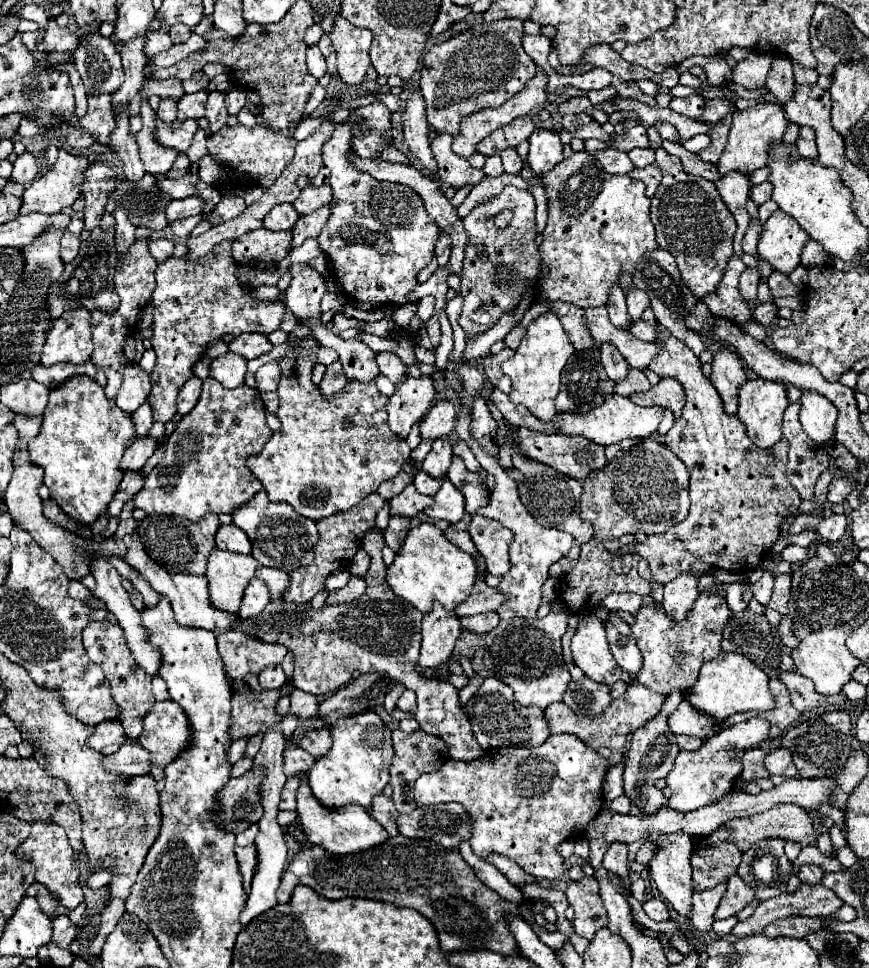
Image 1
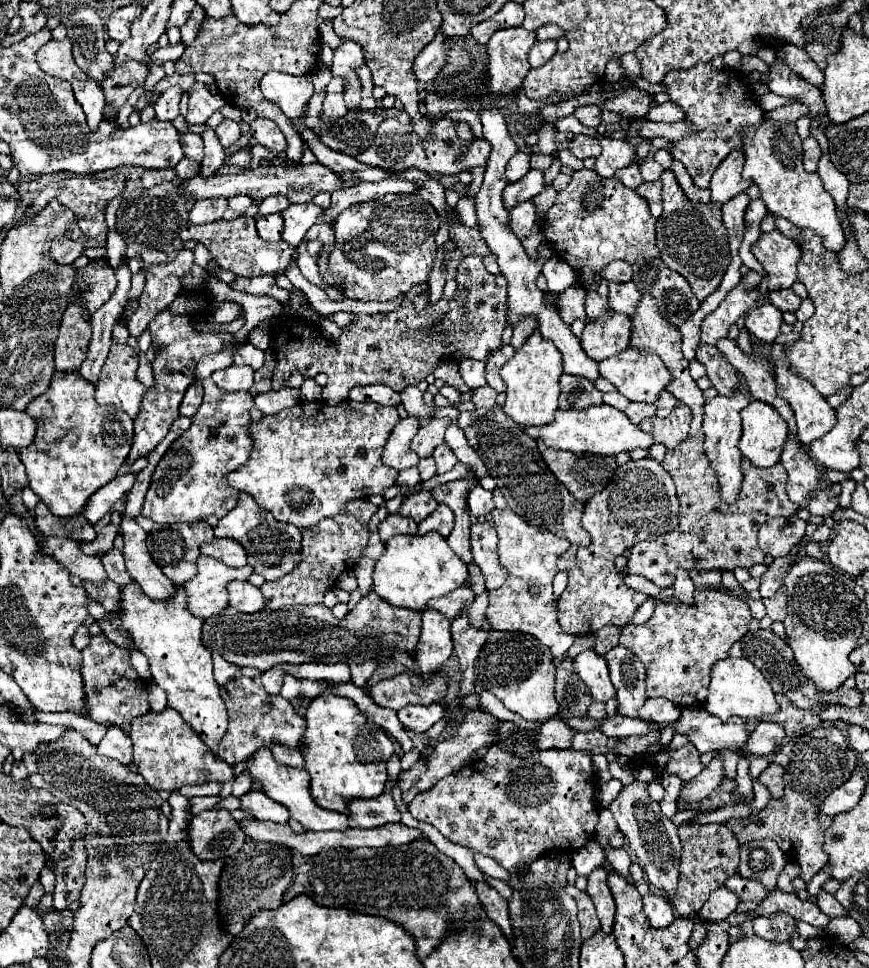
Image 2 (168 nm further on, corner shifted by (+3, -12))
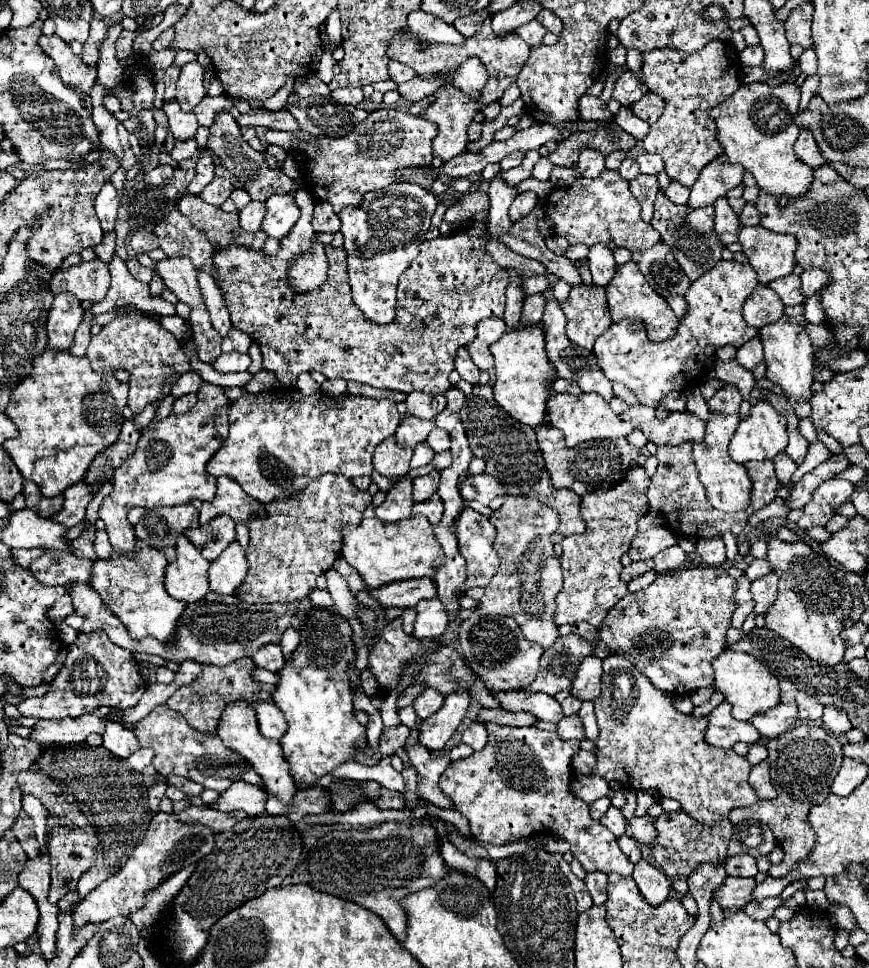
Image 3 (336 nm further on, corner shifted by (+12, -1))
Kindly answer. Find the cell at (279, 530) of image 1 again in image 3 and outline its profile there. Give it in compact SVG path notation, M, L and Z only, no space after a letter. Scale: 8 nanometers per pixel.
M218 477L216 497L210 503L202 503L200 523L208 523L212 517L218 517L220 513L232 517L234 523L248 525L252 517L264 515L264 507L254 497L248 497L248 493L244 493L240 485L236 485L236 481L232 481L230 477Z

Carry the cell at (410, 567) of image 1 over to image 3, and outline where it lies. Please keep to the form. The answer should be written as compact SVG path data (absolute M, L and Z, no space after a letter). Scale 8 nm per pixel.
M418 515L400 523L382 523L374 517L362 519L358 527L346 525L342 529L342 557L360 573L370 589L388 585L388 581L432 577L444 565L444 553L440 553L440 543L432 535L432 525Z

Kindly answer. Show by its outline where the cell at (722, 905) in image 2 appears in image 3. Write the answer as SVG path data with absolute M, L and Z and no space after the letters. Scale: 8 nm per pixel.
M726 877L724 885L716 889L712 901L718 901L722 909L740 909L750 901L750 893L756 887L754 879L742 879L742 877Z

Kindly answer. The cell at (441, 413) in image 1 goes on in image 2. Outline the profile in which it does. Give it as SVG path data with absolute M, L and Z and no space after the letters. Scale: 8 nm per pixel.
M433 418L429 422L423 422L417 436L411 442L413 452L419 458L433 456L433 450L445 442L445 430L449 426L449 418Z

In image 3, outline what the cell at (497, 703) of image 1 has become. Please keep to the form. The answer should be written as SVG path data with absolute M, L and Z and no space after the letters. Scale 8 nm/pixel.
M568 715L564 717L560 723L558 723L558 729L556 729L556 735L560 739L584 739L584 725L580 721L578 715Z

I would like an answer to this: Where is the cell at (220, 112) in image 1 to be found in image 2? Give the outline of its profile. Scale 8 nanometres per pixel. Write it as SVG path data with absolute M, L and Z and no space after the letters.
M207 128L203 132L203 142L205 142L205 158L201 162L201 176L203 178L209 178L209 176L215 176L215 172L223 166L225 162L225 150L221 148L221 142L217 140L217 134L215 130Z

